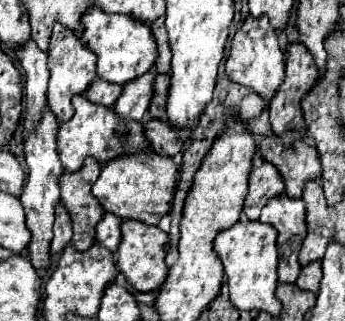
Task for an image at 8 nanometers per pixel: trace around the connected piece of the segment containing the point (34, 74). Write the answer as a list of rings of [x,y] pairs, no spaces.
[[[33,39],[17,47],[17,59],[25,69],[25,103],[27,103],[27,117],[25,117],[25,135],[35,131],[41,111],[47,103],[47,53],[43,53]]]

